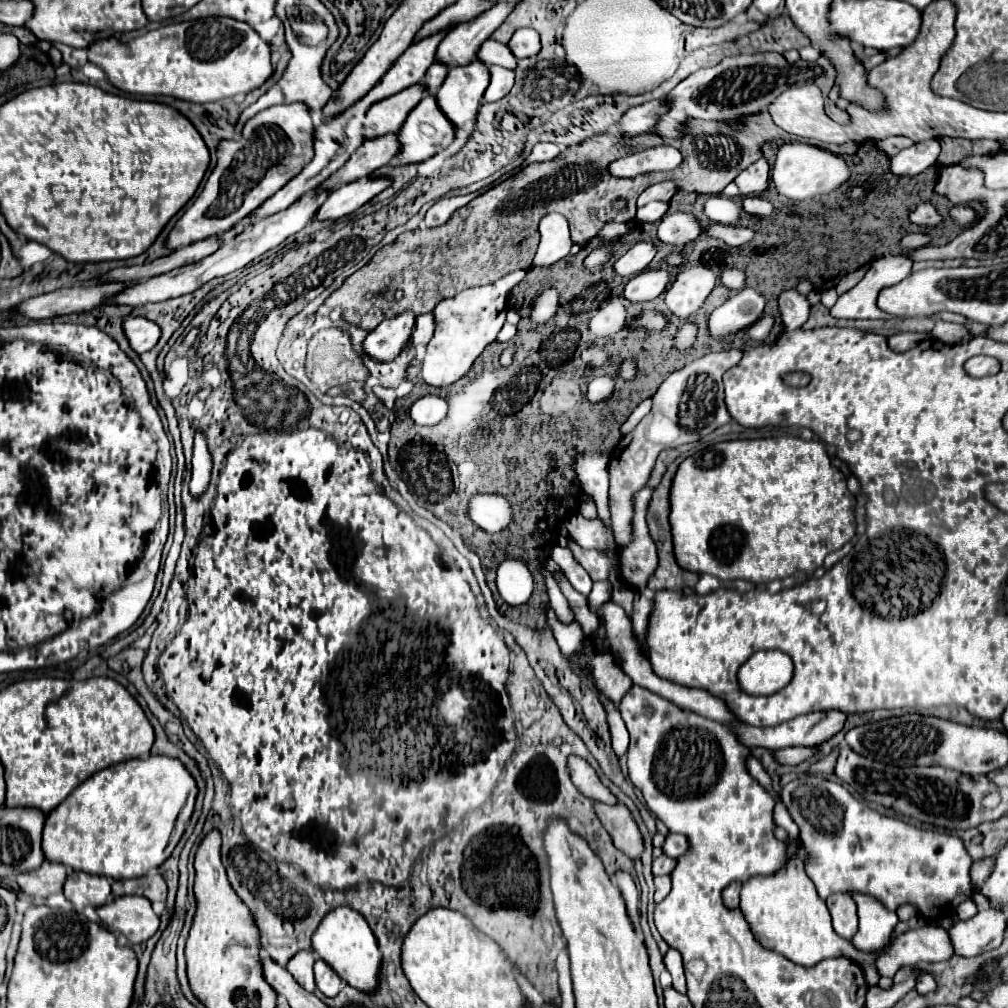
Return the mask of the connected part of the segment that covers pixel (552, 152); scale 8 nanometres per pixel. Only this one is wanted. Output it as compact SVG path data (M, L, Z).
M537 143L531 151L531 155L525 159L525 165L535 163L535 161L549 161L559 155L559 147L553 143Z

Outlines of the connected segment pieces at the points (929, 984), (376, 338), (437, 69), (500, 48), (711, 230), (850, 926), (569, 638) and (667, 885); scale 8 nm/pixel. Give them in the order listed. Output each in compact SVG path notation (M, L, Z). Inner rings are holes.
M919 973L919 975L917 975L917 985L915 985L915 989L917 989L919 995L925 995L925 993L933 991L933 989L935 989L933 977L931 977L929 973Z
M409 313L397 315L379 323L363 341L363 353L377 363L391 363L395 361L403 347L409 343L413 333L415 317Z
M435 61L435 63L429 67L429 71L425 73L425 85L429 87L429 91L431 91L433 87L439 87L439 85L445 81L447 71L449 71L449 67L447 67L445 63L441 63L441 61Z
M493 39L485 41L485 45L481 45L477 57L487 65L499 65L499 67L507 67L507 69L517 67L517 59L509 51L509 47L503 43L497 43Z
M709 221L705 225L703 233L707 237L723 239L727 245L743 245L743 243L747 243L747 241L753 239L753 229L749 229L749 227L741 227L741 225L721 225L721 223L713 223L713 221Z
M835 893L827 899L827 909L835 933L843 939L851 939L857 933L857 905L853 903L853 897Z
M551 607L545 609L545 615L547 615L547 623L549 623L549 627L551 627L553 635L555 635L555 641L561 647L561 653L565 657L571 657L575 651L579 651L583 641L585 641L585 633L583 633L581 625L577 621L569 623L569 625L561 623Z
M655 877L655 903L665 899L669 891L671 891L671 877Z

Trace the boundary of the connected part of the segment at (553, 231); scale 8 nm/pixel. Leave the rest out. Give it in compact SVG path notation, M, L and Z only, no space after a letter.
M557 213L545 215L539 223L539 233L541 243L533 259L533 265L553 265L555 261L569 255L573 241L569 237L569 227L563 215Z

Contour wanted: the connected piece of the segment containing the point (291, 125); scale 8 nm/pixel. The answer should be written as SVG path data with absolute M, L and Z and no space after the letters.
M301 103L269 107L245 123L239 141L221 141L219 151L217 167L207 177L203 191L169 233L169 249L227 231L293 179L313 157L311 115Z

